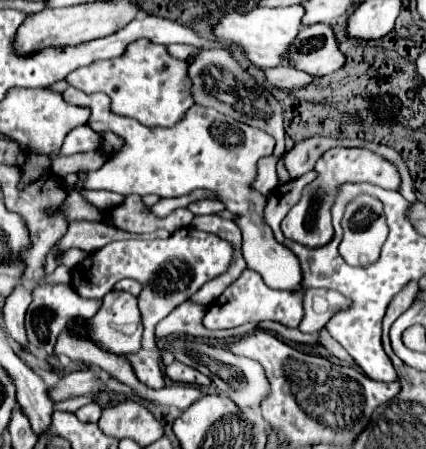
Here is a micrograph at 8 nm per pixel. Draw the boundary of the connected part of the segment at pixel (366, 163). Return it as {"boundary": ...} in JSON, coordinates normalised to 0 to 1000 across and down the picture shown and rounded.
{"boundary":[[[779,330],[756,347],[756,356],[746,356],[737,379],[746,383],[746,396],[728,414],[714,419],[704,450],[662,490],[667,526],[681,535],[695,535],[723,552],[746,552],[779,535],[784,512],[779,512],[779,494],[775,494],[775,463],[784,454],[798,410],[873,405],[906,423],[934,423],[934,414],[939,414],[939,392],[934,392],[930,370],[859,330]]]}

